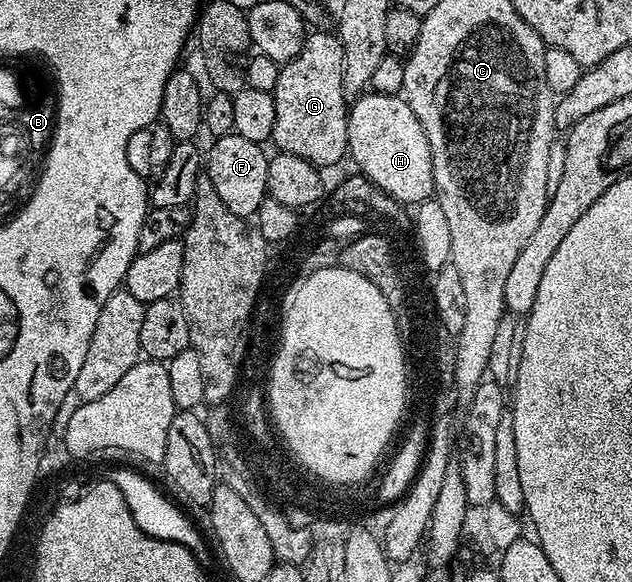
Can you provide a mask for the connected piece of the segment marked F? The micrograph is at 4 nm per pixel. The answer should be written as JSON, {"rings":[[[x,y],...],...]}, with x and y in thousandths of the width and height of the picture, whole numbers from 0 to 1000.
{"rings":[[[375,229],[358,230],[339,239],[332,246],[334,259],[329,256],[324,265],[324,297],[331,309],[337,309],[337,323],[343,323],[343,337],[356,349],[356,357],[369,364],[377,375],[396,376],[408,369],[413,351],[422,338],[422,304],[426,302],[426,265],[416,259],[418,253],[400,241],[388,241],[388,234]]]}

